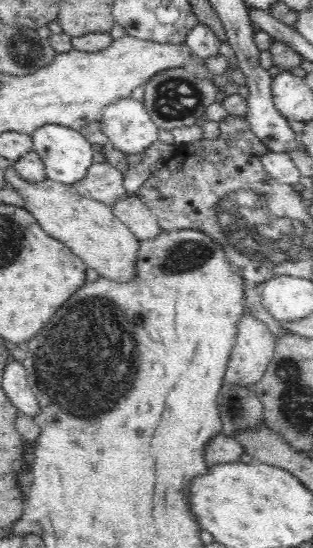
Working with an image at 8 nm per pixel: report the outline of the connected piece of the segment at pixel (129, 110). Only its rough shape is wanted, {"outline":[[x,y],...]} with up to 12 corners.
{"outline":[[120,97],[106,105],[100,123],[126,155],[158,141],[144,103]]}

